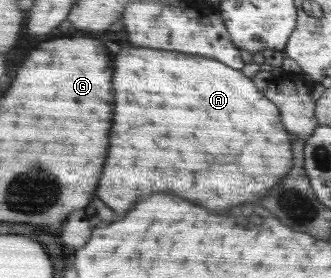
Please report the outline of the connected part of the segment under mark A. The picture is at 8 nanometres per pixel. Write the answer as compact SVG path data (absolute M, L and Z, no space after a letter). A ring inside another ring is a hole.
M128 47L116 57L118 125L114 125L110 165L106 165L106 177L102 177L102 189L98 189L98 197L116 213L130 211L138 201L158 191L186 201L202 201L196 205L210 211L224 211L246 201L254 203L264 199L292 169L290 135L282 127L278 107L268 101L242 71L210 57L144 47Z

